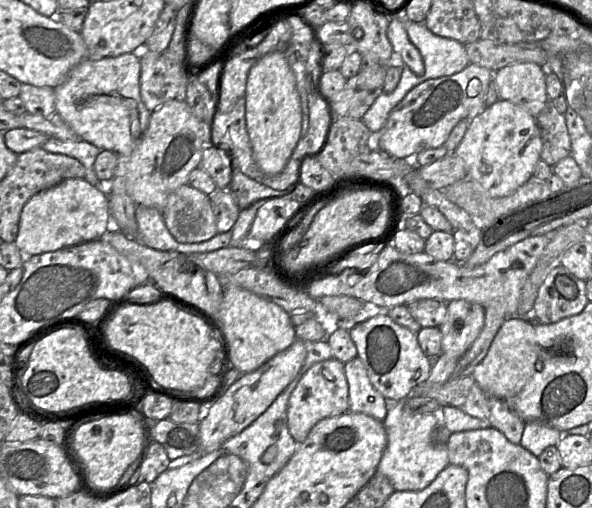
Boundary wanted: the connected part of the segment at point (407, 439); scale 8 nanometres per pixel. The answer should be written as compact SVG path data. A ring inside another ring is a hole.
M406 400L389 403L383 424L387 434L387 446L377 472L388 478L395 491L423 490L450 464L447 441L451 433L491 427L488 422L452 406L442 407L440 414L413 413L407 407ZM441 426L445 432L442 440L436 442L434 431Z

